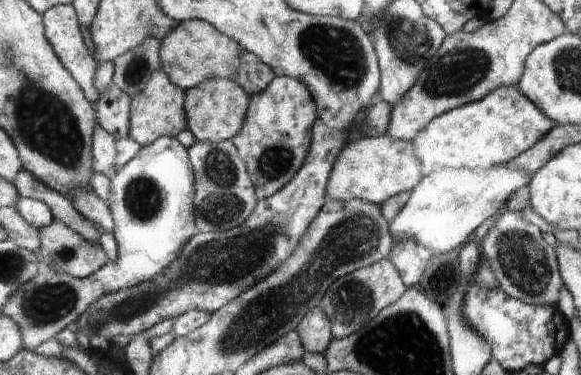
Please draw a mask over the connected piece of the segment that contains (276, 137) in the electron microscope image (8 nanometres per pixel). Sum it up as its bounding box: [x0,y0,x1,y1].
[232,76,317,201]

